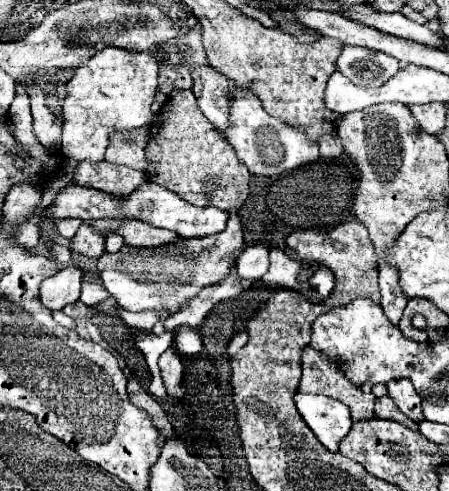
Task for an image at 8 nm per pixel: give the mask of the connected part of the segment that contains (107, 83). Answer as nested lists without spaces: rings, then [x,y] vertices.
[[[106,47],[98,51],[92,59],[82,63],[74,77],[66,85],[66,103],[64,103],[64,127],[62,127],[62,155],[76,159],[76,161],[88,161],[96,163],[104,159],[104,151],[108,147],[108,139],[112,137],[112,131],[132,131],[144,125],[152,123],[152,101],[154,93],[158,89],[158,61],[150,53],[130,53],[120,47]]]

